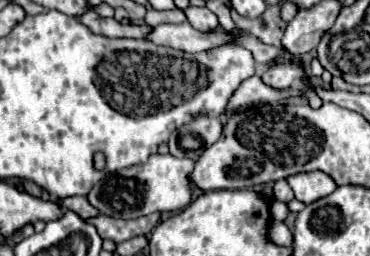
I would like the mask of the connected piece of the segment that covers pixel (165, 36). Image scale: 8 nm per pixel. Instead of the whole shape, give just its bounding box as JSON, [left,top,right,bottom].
[146,23,238,53]

